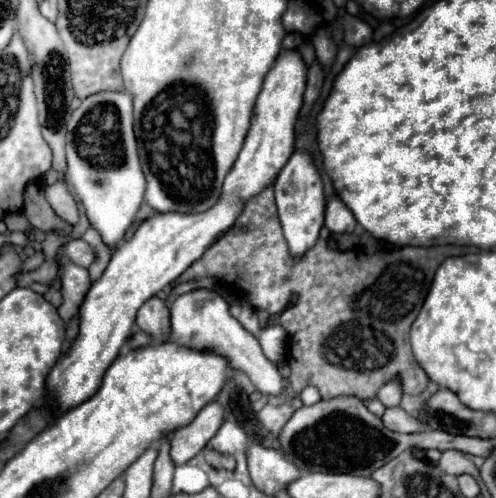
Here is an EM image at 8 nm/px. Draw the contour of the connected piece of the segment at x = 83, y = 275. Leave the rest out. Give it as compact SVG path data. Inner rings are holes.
M62 260L62 296L64 304L58 308L64 322L68 322L72 316L76 316L88 288L90 288L90 276L86 268L80 268L72 264L70 260Z

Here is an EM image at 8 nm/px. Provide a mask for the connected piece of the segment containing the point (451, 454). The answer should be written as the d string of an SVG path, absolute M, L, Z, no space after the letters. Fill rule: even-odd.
M448 450L440 456L438 464L436 464L442 472L448 472L452 476L460 476L460 474L470 474L474 476L478 482L480 482L480 474L478 474L478 468L462 454L462 452L456 452L456 450Z

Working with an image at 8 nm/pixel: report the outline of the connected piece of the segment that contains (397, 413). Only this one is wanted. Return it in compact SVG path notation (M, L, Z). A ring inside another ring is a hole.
M388 408L382 416L382 422L386 428L394 430L394 432L402 432L402 434L412 434L412 432L420 432L426 428L426 422L408 416L402 408Z

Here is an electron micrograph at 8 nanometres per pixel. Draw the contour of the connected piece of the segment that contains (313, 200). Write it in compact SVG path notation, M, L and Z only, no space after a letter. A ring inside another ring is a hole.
M294 152L288 164L278 174L274 190L276 190L278 214L284 228L284 238L288 242L290 258L298 260L316 244L320 236L320 228L324 224L324 190L312 158L306 152Z

